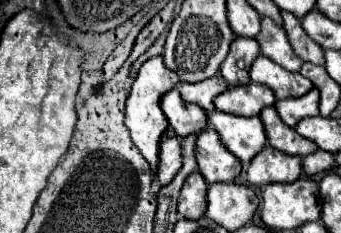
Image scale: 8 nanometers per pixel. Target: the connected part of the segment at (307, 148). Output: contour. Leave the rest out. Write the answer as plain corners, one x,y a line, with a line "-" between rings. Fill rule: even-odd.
272,106
270,108
264,108
260,112
260,120
264,122
268,142
276,150
282,150
286,154
296,154
296,156
308,156
308,154
312,154
312,152
318,150
318,146
314,142
302,138
294,128
288,128
280,120
280,116
276,114
276,110
-
288,146
304,146
304,148
288,148

